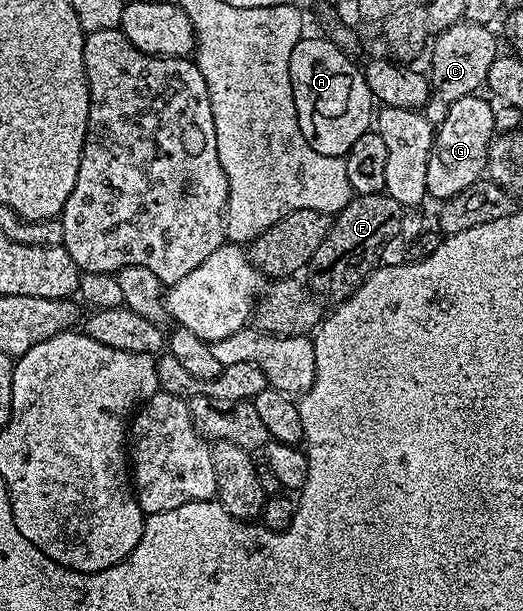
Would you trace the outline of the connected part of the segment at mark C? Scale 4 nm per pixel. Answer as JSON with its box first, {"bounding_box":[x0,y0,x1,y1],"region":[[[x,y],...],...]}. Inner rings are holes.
{"bounding_box":[423,20,499,124],"region":[[[462,20],[434,37],[429,50],[430,96],[423,109],[429,124],[441,124],[455,101],[474,95],[488,81],[491,64],[499,55],[497,40],[491,31],[488,25]]]}

